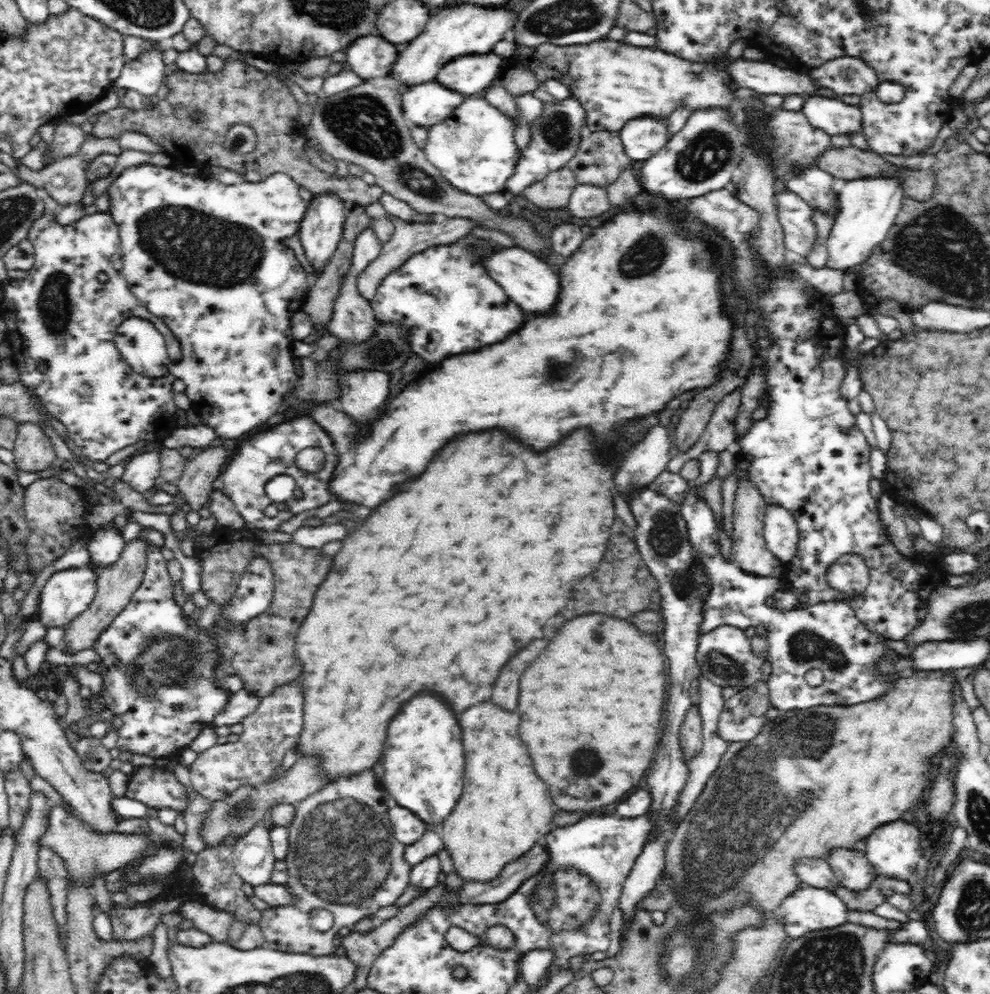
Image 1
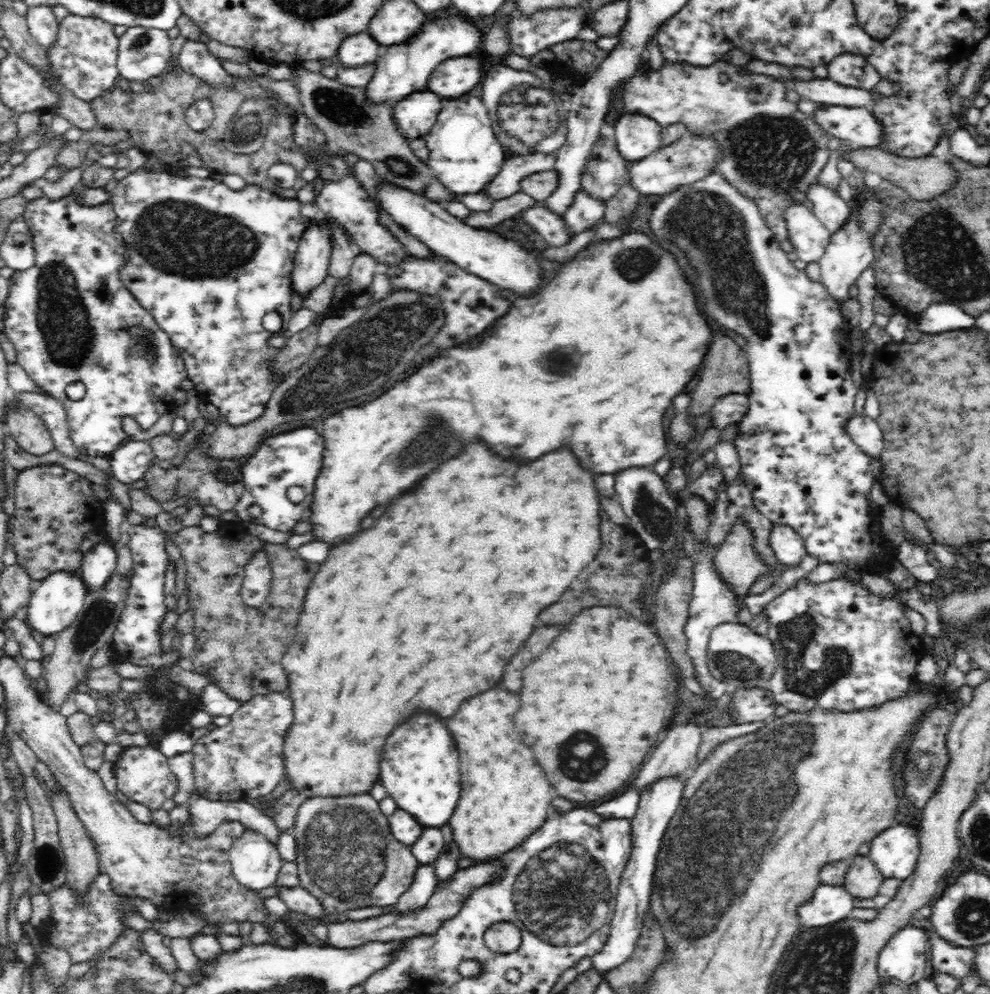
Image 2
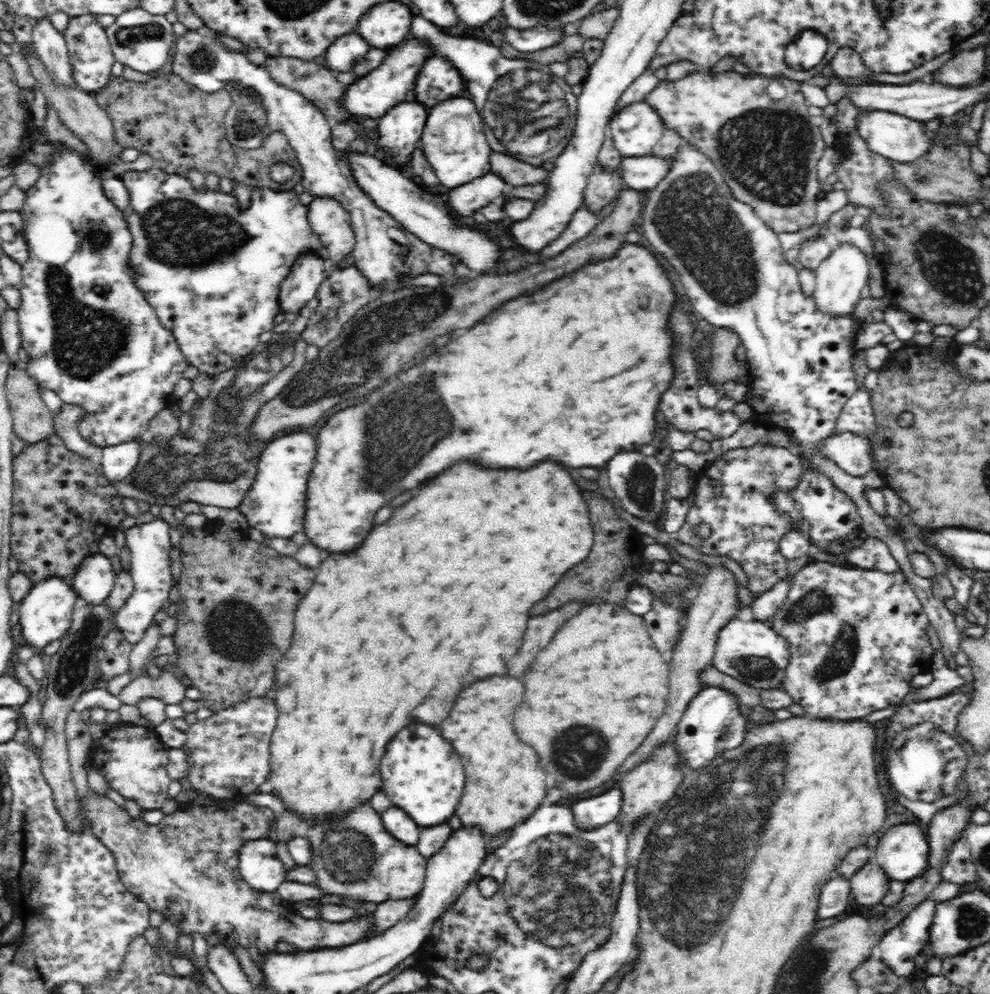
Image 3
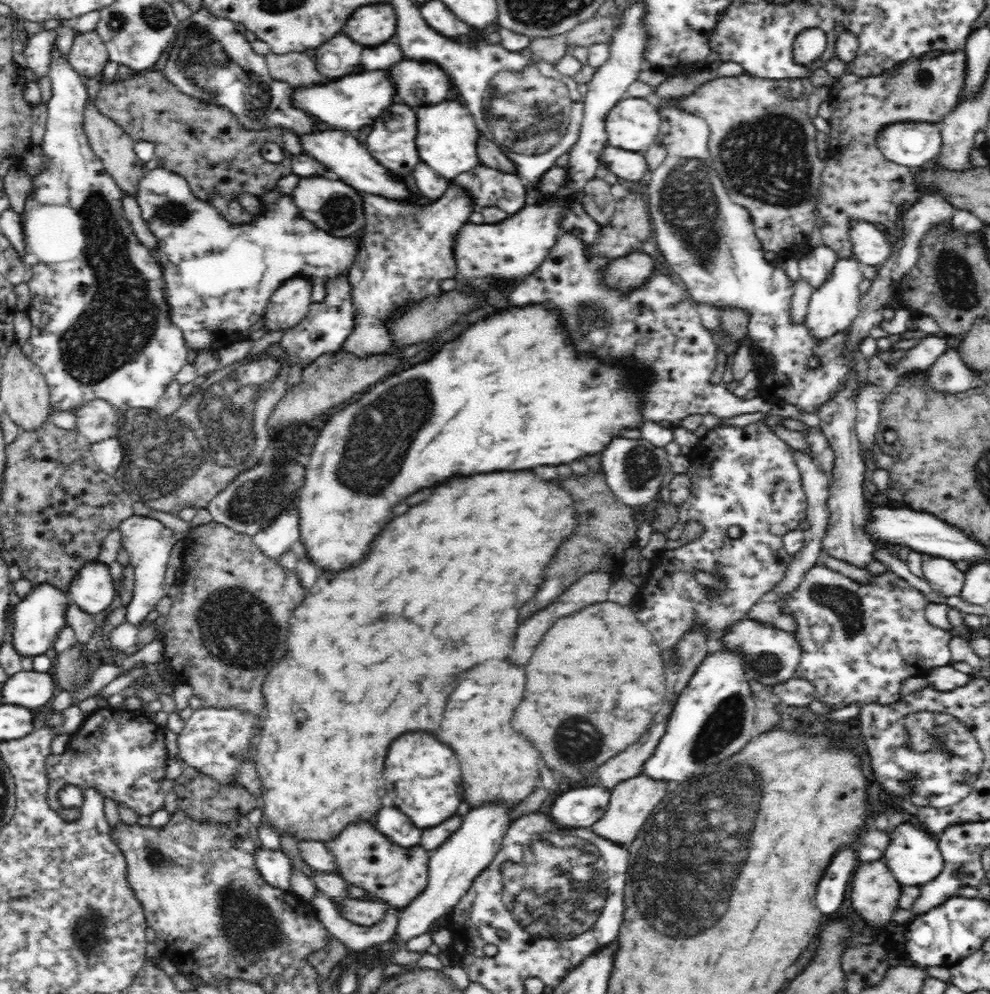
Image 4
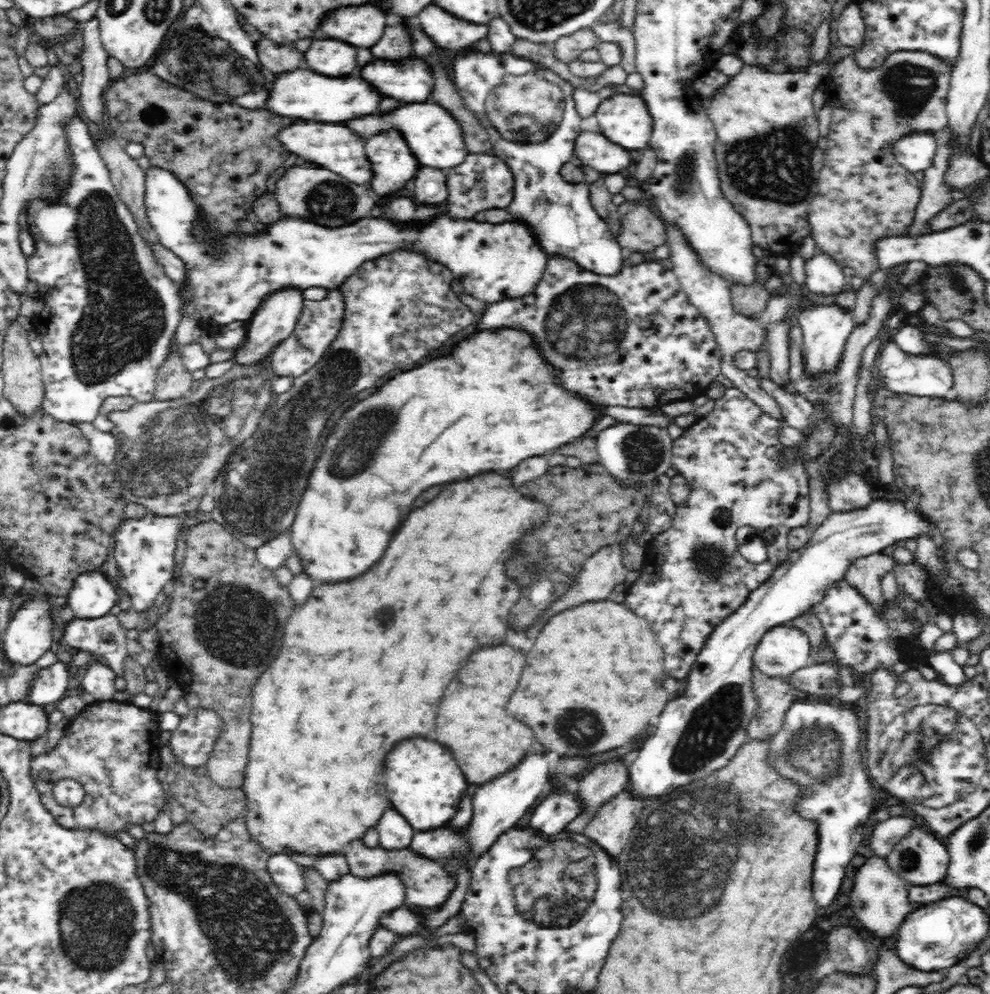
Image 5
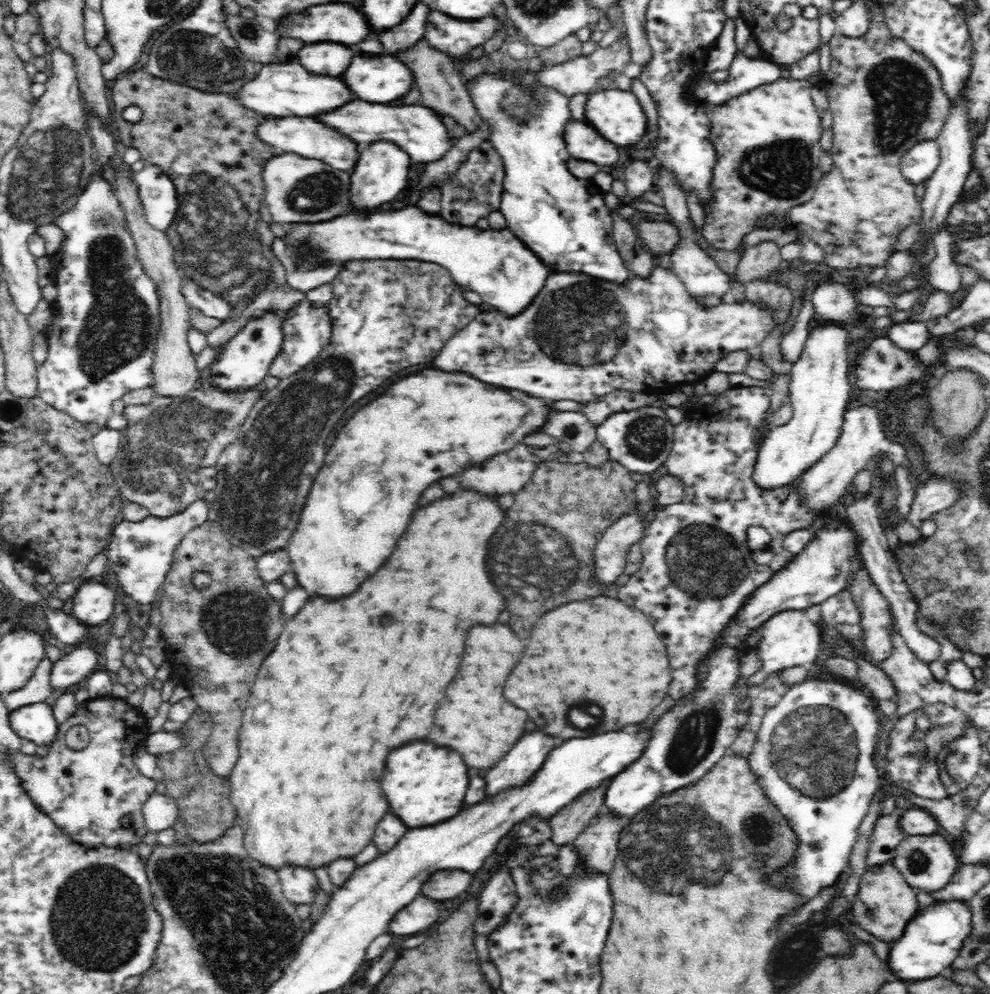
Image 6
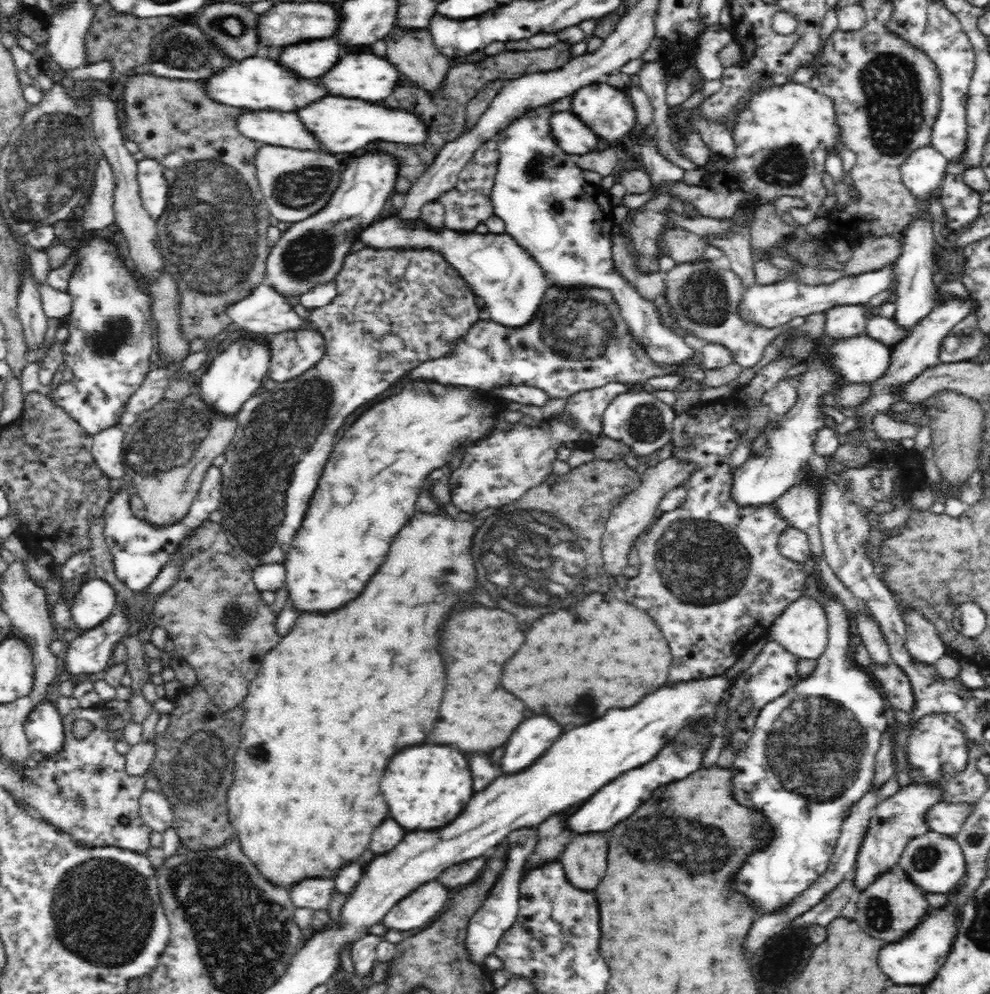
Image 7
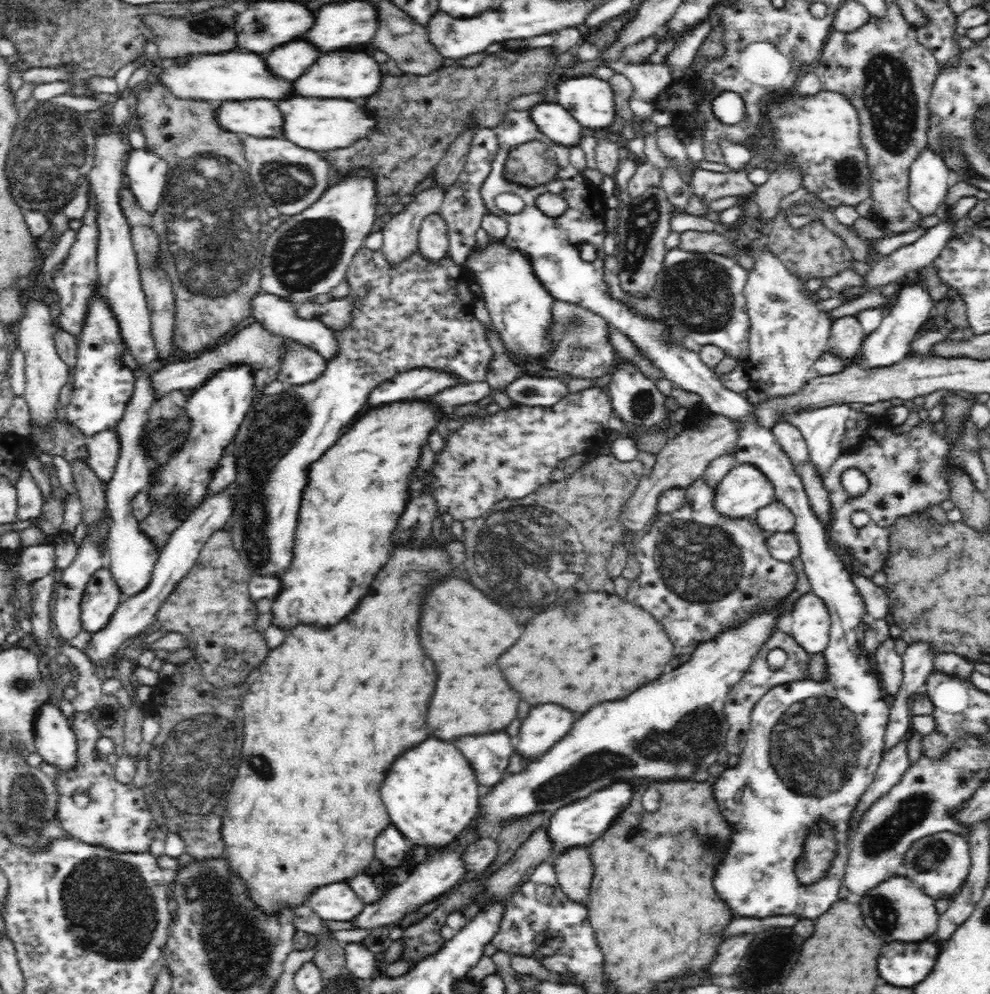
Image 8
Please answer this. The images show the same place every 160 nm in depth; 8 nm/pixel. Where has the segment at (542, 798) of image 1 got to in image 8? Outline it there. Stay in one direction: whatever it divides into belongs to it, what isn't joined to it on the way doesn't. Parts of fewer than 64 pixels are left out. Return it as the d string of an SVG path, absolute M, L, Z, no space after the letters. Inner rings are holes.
M442 580L428 594L422 608L420 642L438 670L436 692L428 708L428 728L434 736L452 740L460 738L460 734L486 734L488 730L510 726L518 716L520 694L506 684L494 662L516 638L520 638L520 626L514 616L466 580ZM486 670L488 678L484 680Z

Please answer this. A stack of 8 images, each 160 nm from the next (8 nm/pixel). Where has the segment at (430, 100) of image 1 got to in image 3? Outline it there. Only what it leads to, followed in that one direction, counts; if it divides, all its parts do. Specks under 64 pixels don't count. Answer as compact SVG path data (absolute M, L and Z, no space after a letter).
M402 102L378 120L377 135L380 138L378 140L380 150L386 158L394 160L394 165L401 167L409 165L412 150L416 150L420 146L426 118L428 118L428 112L426 112L424 104L420 104L420 102Z

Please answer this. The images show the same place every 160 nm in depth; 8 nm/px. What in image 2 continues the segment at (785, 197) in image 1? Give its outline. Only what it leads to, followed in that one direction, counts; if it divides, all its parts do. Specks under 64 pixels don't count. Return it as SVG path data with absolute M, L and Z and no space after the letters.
M808 203L792 205L784 213L784 218L793 251L799 258L798 264L802 266L818 261L830 244L831 233L808 207Z

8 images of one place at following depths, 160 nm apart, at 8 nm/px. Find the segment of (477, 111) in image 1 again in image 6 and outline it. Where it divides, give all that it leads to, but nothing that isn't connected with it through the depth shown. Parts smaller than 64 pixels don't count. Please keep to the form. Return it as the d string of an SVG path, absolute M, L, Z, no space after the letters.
M354 100L336 112L322 114L318 120L328 126L334 126L342 134L346 134L350 140L360 142L360 144L370 144L376 140L390 140L393 145L409 154L411 162L424 163L425 166L441 160L440 158L444 156L448 148L454 144L449 134L446 133L445 126L438 121L436 112L423 105L382 106L382 104Z

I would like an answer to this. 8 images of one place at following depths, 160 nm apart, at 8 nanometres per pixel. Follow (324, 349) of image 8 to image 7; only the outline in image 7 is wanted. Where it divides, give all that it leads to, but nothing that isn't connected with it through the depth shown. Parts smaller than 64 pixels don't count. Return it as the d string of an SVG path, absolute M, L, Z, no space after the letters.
M260 283L252 294L228 308L228 315L238 326L242 326L242 333L259 337L312 327L310 320L299 318L287 297L267 283Z

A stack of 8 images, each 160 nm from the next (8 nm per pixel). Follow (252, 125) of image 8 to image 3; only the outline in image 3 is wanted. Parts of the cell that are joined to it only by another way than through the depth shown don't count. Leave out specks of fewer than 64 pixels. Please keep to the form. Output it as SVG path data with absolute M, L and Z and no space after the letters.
M352 153L352 156L342 161L349 166L356 184L376 203L376 206L388 211L402 228L419 236L424 243L455 253L462 263L478 275L492 272L492 268L500 262L502 250L497 242L467 225L454 224L455 216L451 216L444 200L428 193L417 181L408 178L403 172L382 164L374 156L366 156L366 153Z

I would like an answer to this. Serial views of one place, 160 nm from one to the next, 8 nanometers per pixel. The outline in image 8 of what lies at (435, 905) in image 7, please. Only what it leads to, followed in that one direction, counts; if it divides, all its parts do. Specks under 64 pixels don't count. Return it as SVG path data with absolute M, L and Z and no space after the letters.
M475 828L474 832L476 832L476 836L466 834L464 838L460 838L460 842L458 842L456 848L450 846L450 848L442 850L440 854L433 852L428 859L424 859L420 865L415 866L415 870L409 874L404 883L397 883L392 886L389 891L382 894L376 902L365 905L362 912L352 920L352 923L357 928L370 929L386 925L393 926L396 922L399 923L402 918L418 912L419 908L422 908L422 906L428 904L428 902L432 902L432 900L438 898L440 894L444 894L444 892L448 892L448 890L456 887L458 880L467 872L464 861L462 861L462 854L464 854L465 848L472 841L478 839Z

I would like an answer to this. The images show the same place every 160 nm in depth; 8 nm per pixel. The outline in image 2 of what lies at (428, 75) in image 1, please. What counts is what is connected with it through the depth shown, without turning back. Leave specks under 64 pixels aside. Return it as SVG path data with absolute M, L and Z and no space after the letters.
M448 16L426 22L420 28L420 32L412 35L404 44L390 46L386 54L376 62L372 80L364 88L363 96L366 96L366 103L379 107L381 104L392 104L394 100L402 100L409 94L418 92L420 88L424 88L424 82L428 82L428 74L436 70L436 62L472 54L478 50L480 40L480 28L462 18Z

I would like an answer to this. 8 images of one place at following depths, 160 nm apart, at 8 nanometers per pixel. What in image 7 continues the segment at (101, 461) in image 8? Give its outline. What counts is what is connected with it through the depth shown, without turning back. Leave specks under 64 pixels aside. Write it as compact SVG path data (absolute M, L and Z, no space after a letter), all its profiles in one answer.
M116 426L91 435L93 460L113 482L122 480L124 474L123 436L124 432Z

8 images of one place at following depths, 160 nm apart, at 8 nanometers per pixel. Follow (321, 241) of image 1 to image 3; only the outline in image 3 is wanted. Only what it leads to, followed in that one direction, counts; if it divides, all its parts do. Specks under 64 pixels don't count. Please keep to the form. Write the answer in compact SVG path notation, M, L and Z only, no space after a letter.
M320 254L300 256L280 284L278 306L288 314L298 312L308 300L317 296L318 288L324 280L325 259Z

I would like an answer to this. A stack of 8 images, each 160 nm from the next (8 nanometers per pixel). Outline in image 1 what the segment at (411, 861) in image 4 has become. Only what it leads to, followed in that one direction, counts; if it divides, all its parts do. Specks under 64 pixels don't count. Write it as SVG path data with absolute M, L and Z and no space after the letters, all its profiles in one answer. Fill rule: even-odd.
M368 770L368 774L360 774L360 778L350 777L347 779L341 779L336 781L334 784L326 785L322 787L322 790L314 792L314 794L308 795L308 798L295 804L295 817L288 826L289 831L289 849L286 855L285 864L287 865L288 880L285 882L285 887L295 896L296 902L293 905L269 907L261 911L261 919L258 922L258 926L264 935L267 942L268 948L275 948L280 951L304 951L310 952L311 954L322 955L322 954L333 954L335 952L334 938L337 937L337 933L343 932L344 927L351 927L356 922L365 919L372 915L378 908L384 908L396 904L398 897L406 890L409 884L409 874L411 873L412 865L408 865L406 859L404 859L405 845L398 842L394 838L392 830L392 823L389 817L389 806L392 802L386 800L386 796L390 796L386 790L382 790L376 774L372 770ZM314 908L325 908L333 914L334 925L330 929L330 932L322 933L312 927L310 920L310 912Z

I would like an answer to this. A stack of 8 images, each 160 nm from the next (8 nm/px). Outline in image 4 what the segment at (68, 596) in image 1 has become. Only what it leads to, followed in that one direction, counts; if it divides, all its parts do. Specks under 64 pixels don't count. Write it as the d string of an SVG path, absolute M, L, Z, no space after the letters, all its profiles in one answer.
M44 583L35 585L33 590L14 609L14 648L20 656L27 658L45 654L55 646L58 635L67 625L67 608L72 604L67 594L61 593L54 586Z

